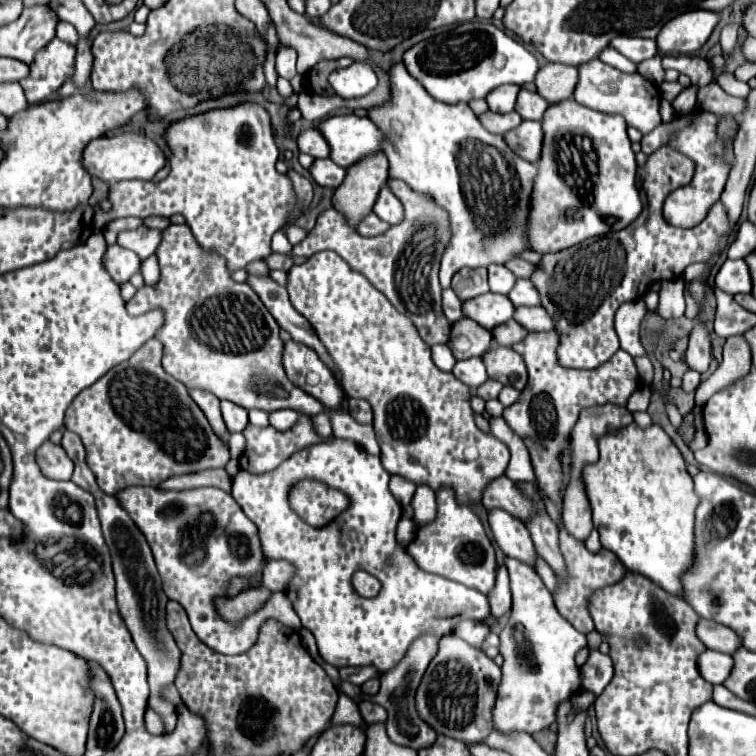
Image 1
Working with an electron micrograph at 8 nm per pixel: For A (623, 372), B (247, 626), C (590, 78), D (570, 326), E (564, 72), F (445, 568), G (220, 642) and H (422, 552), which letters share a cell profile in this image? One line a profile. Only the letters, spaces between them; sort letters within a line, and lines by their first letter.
A
B G
C
D
E
F H

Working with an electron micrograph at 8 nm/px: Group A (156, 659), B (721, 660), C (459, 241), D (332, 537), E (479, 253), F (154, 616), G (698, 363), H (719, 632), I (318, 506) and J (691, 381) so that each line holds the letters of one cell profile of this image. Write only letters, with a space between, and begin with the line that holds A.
A F
B
C E
D
G
H
I
J

